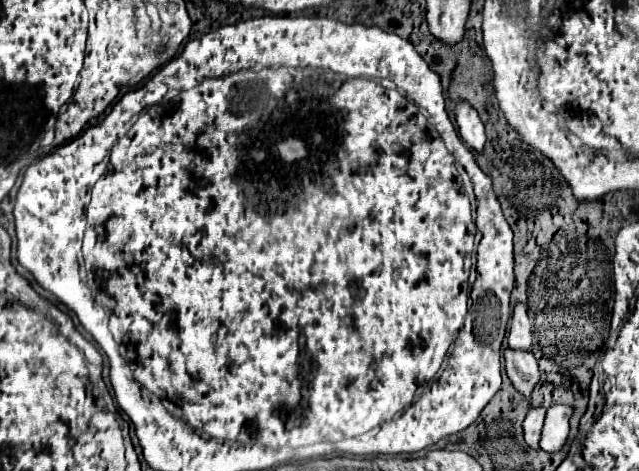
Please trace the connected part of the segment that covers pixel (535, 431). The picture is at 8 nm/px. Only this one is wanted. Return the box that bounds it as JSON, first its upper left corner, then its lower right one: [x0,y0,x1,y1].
[523,409,545,449]

